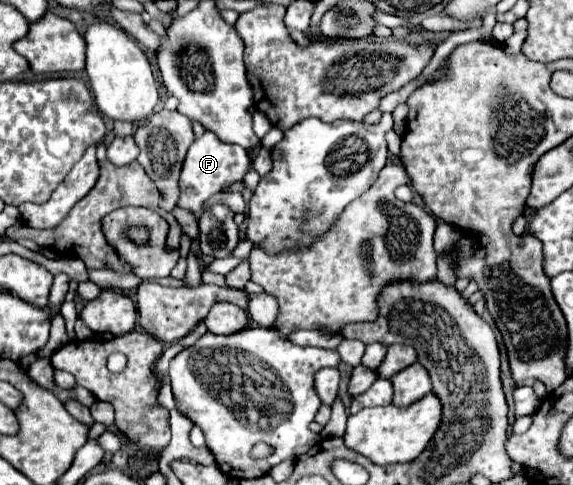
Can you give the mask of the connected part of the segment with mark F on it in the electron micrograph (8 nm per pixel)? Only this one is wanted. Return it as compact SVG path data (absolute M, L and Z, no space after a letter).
M206 129L204 135L196 137L188 149L184 169L180 175L180 189L182 189L180 207L200 215L204 211L204 207L202 207L204 199L208 199L214 193L220 193L222 187L226 187L230 183L242 181L246 171L248 171L248 151L242 149L240 145L230 145L230 143L220 141L216 137L216 133Z

